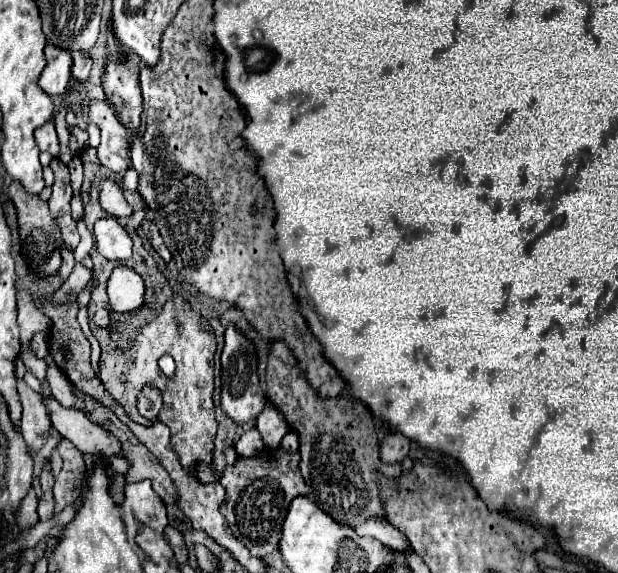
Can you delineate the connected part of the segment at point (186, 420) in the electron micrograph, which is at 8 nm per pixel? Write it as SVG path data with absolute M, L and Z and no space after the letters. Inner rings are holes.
M89 147L81 153L81 161L85 165L85 181L83 181L83 187L81 187L81 199L83 199L83 207L85 207L83 221L89 223L89 229L91 229L91 223L97 221L97 217L109 217L109 213L99 203L101 181L105 181L105 179L115 181L123 189L123 193L127 193L127 203L133 209L131 217L117 219L123 225L123 229L127 229L131 233L133 243L135 243L133 257L129 261L109 261L109 259L103 259L95 251L95 247L91 249L95 285L93 285L91 301L89 301L89 319L91 319L91 331L101 345L99 377L103 381L103 387L123 405L123 409L127 411L131 421L149 421L137 411L137 397L139 397L141 389L151 383L161 391L163 409L159 411L157 419L171 429L173 451L177 453L183 469L187 469L187 473L191 473L195 477L197 475L197 463L211 465L213 439L215 439L215 431L217 431L217 421L215 421L215 415L213 415L213 399L211 399L211 393L213 393L213 367L211 367L211 363L213 363L213 355L215 355L215 347L217 347L215 335L213 335L211 327L195 311L191 311L191 307L179 295L173 293L173 289L167 285L167 279L159 273L153 257L143 249L143 243L137 237L135 229L147 217L147 207L145 207L143 199L139 197L139 193L127 191L121 185L119 175L111 173L109 169L103 169L103 165L99 165L97 151L93 147ZM117 265L131 267L145 281L145 301L139 309L133 309L129 313L115 313L115 311L109 309L105 283L107 283L111 269L117 267ZM97 309L109 309L111 323L107 327L95 325L93 317L95 317ZM163 355L171 355L177 363L177 369L171 377L167 377L157 365L159 357L163 357Z

